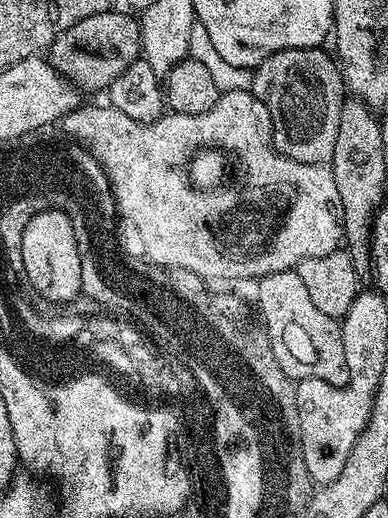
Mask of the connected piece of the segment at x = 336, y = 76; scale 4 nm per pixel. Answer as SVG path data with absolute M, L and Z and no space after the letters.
M307 46L279 50L255 67L251 91L270 112L272 145L290 160L323 166L334 156L338 124L346 101L344 76L331 53Z

